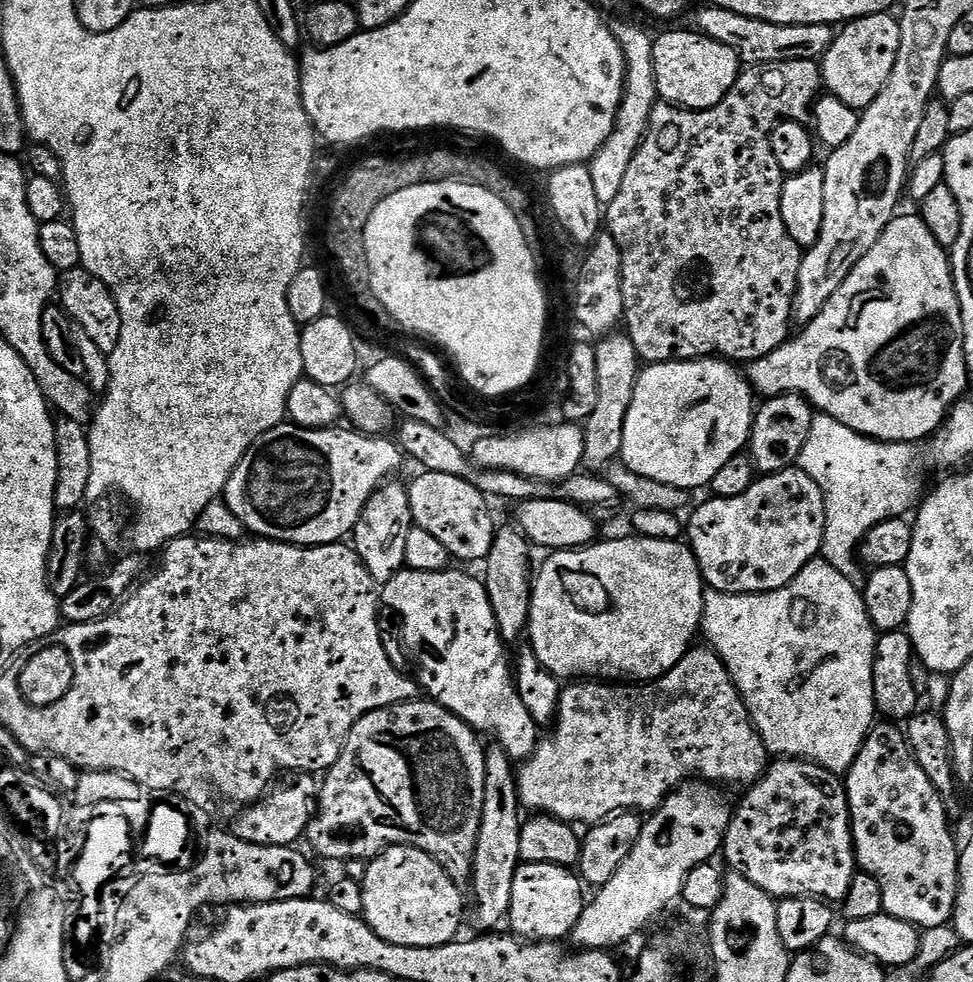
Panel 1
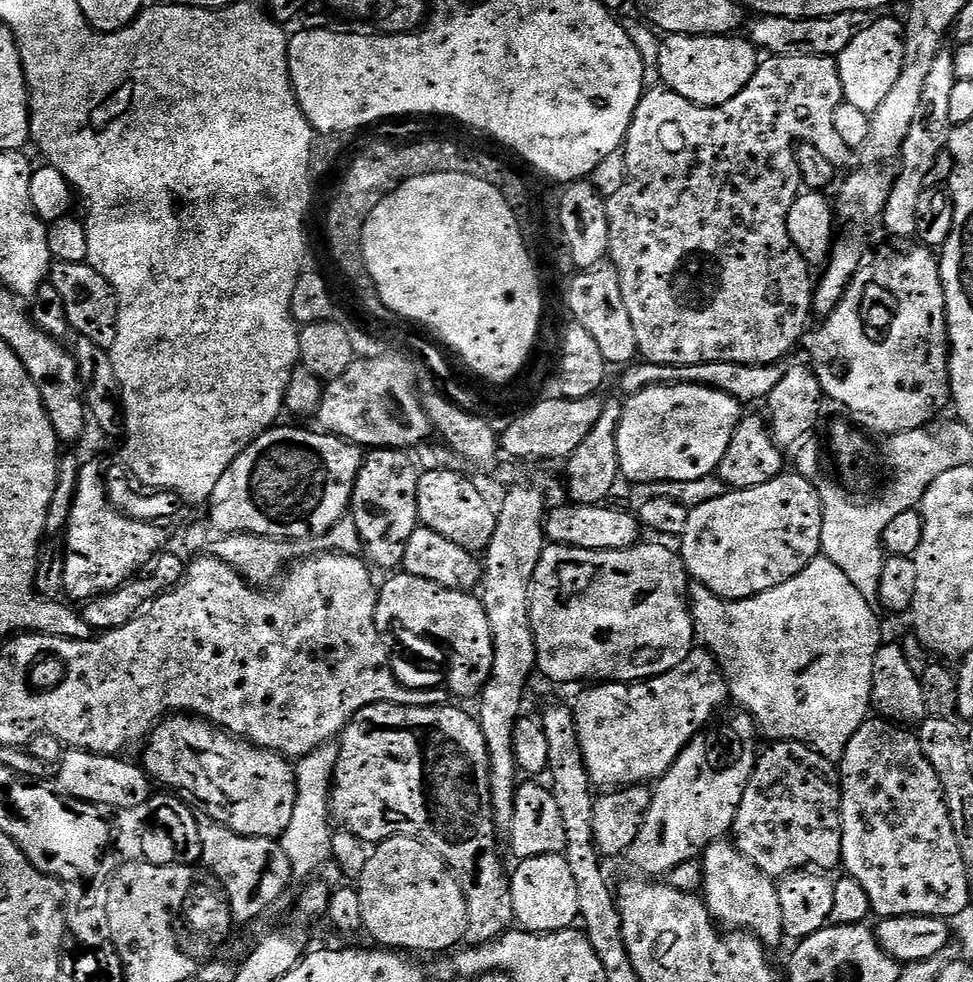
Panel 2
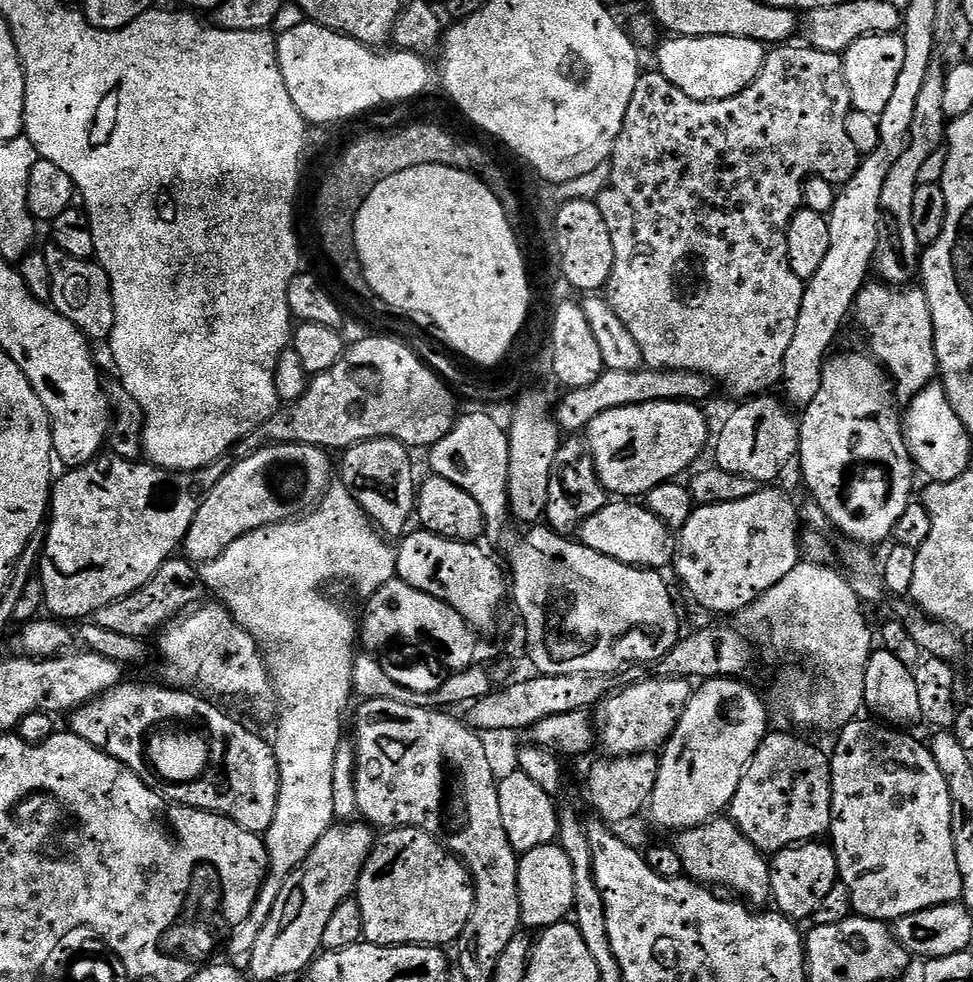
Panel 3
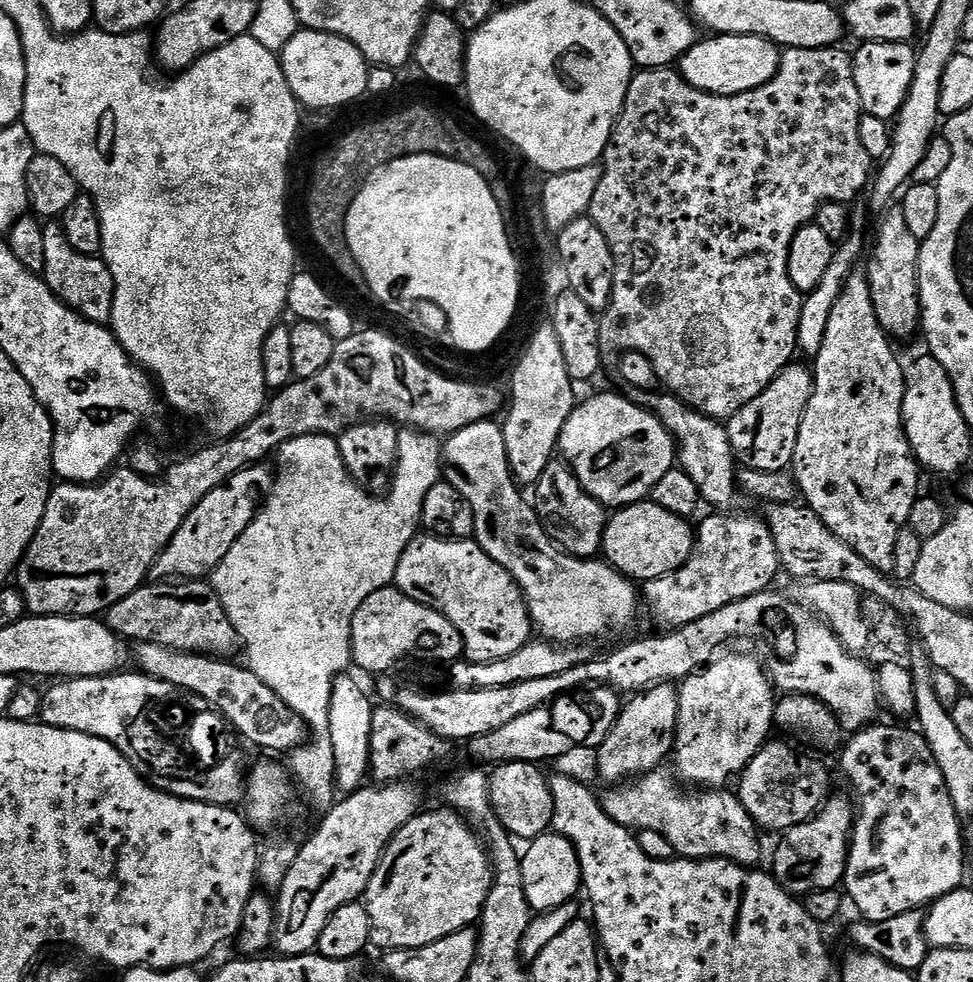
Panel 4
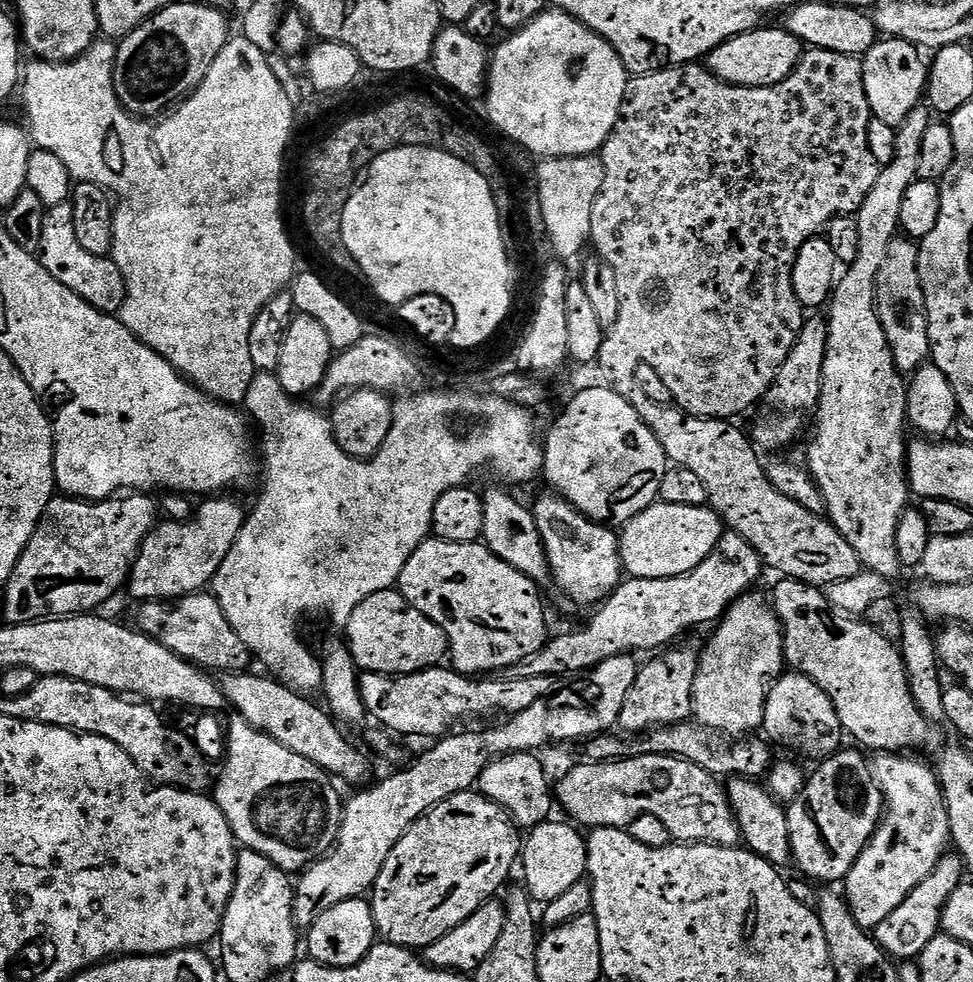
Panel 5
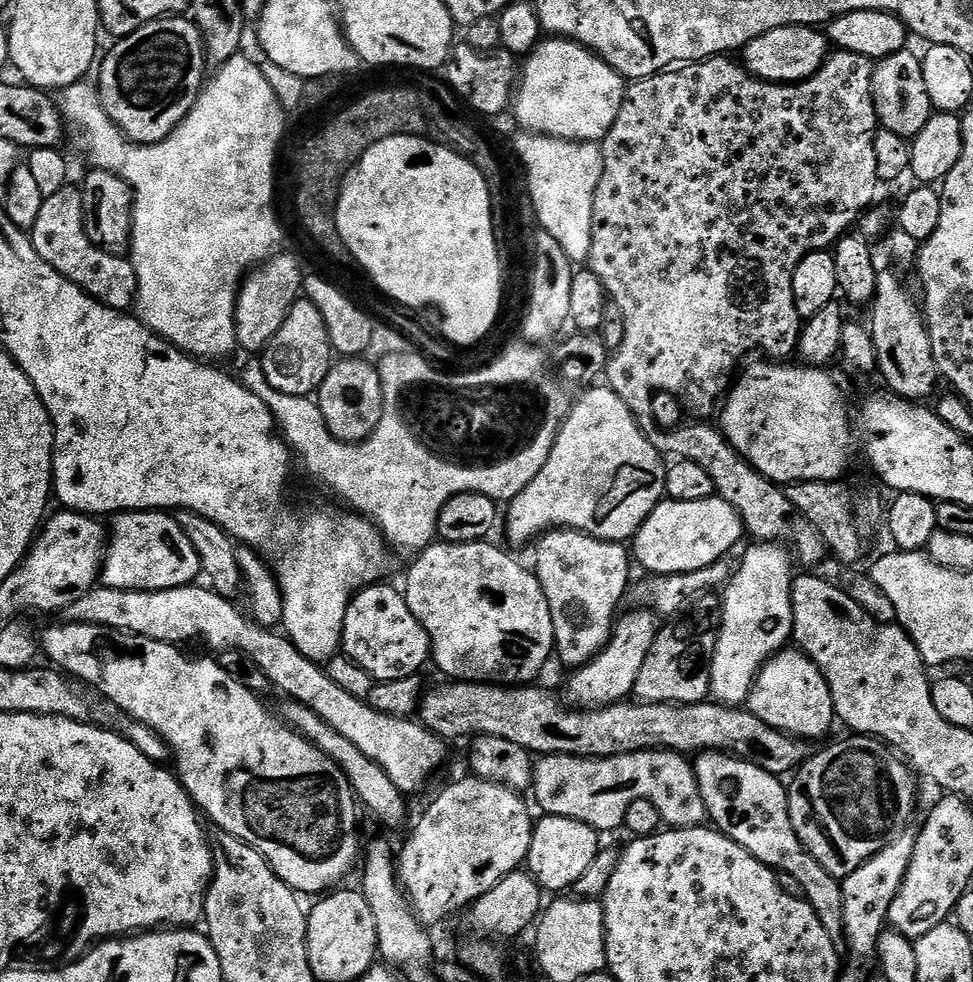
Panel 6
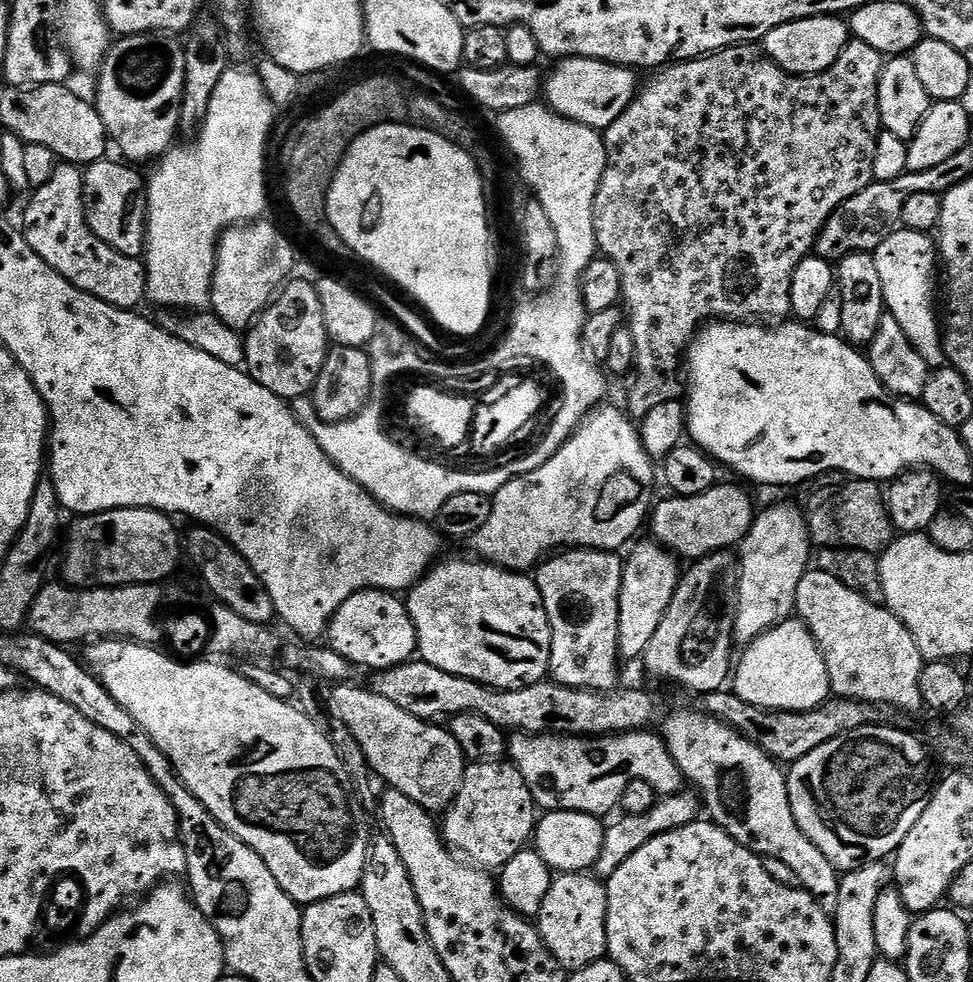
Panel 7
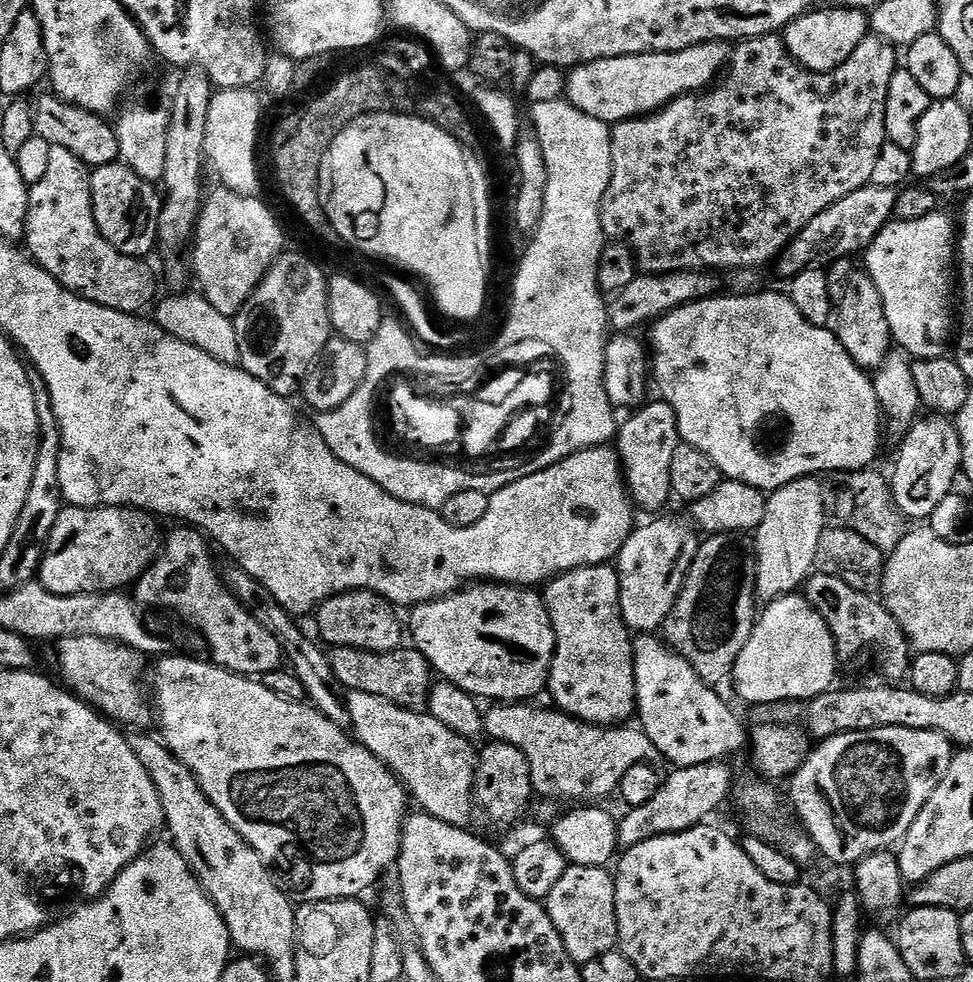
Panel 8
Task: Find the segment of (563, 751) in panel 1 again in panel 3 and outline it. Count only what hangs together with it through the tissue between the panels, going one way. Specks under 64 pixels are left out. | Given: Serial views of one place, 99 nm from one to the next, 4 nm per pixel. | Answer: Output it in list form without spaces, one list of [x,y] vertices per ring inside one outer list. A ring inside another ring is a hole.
[[[645,678],[629,684],[605,696],[604,703],[594,712],[594,724],[598,729],[598,740],[609,757],[639,756],[663,749],[686,710],[688,699],[694,691],[693,685],[684,678]]]

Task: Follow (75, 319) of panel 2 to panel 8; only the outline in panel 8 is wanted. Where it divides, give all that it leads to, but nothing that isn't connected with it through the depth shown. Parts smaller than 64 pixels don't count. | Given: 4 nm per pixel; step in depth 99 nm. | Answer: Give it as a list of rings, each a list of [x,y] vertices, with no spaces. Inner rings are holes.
[[[52,146],[42,182],[31,185],[28,190],[23,238],[26,251],[74,295],[110,310],[143,313],[143,308],[153,303],[156,280],[143,259],[114,250],[114,246],[102,238],[98,222],[94,222],[91,181],[92,169],[82,162],[82,158],[70,154],[70,150],[64,150],[62,146]]]

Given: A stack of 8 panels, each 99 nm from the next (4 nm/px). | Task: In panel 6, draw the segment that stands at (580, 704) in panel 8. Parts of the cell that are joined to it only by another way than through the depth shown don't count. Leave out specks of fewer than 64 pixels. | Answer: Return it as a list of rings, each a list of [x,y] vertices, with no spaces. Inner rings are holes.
[[[554,528],[550,532],[544,533],[535,541],[534,549],[536,548],[536,564],[534,563],[534,571],[538,582],[542,586],[542,590],[546,594],[546,602],[550,602],[550,618],[554,622],[554,638],[556,639],[556,646],[554,649],[555,655],[560,656],[562,663],[568,667],[568,670],[575,670],[584,664],[588,664],[597,656],[605,646],[608,645],[608,640],[612,637],[612,629],[614,621],[617,619],[618,612],[616,607],[620,604],[620,599],[624,596],[624,591],[628,588],[628,560],[630,564],[630,552],[623,543],[615,540],[599,540],[593,536],[587,536],[585,532],[576,532],[573,528]]]

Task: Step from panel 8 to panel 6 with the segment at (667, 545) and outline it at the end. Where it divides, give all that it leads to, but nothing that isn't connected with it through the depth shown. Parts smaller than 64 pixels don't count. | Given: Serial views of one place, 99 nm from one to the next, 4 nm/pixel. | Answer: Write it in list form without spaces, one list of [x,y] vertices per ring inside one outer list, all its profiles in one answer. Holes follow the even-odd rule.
[[[628,612],[615,621],[612,637],[608,645],[591,660],[571,673],[568,680],[569,705],[578,708],[604,708],[607,704],[624,702],[636,691],[638,674],[642,674],[642,662],[646,662],[646,654],[650,654],[650,646],[654,646],[654,638],[658,631],[657,613]]]

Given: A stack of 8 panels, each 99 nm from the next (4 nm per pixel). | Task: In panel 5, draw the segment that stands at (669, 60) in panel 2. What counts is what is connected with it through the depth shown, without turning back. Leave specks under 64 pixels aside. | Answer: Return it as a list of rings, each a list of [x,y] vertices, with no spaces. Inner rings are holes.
[[[761,26],[753,32],[735,36],[715,48],[706,57],[706,67],[722,82],[737,84],[743,88],[769,88],[780,84],[800,65],[802,45],[799,38],[790,34],[787,27]]]

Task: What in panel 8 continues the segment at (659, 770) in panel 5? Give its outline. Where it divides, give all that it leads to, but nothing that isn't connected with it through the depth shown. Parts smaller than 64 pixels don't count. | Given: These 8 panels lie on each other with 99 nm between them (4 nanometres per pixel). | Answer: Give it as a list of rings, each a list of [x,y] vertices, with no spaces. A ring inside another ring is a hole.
[[[496,702],[491,705],[492,708],[483,713],[484,715],[484,736],[489,741],[497,744],[509,744],[518,750],[522,750],[522,754],[526,754],[526,762],[530,764],[530,782],[532,783],[532,791],[537,797],[552,798],[548,796],[557,796],[560,800],[576,800],[572,802],[600,802],[603,796],[608,796],[617,791],[620,787],[622,774],[626,774],[626,770],[630,770],[630,766],[638,764],[655,765],[658,760],[658,753],[656,747],[650,742],[650,738],[645,734],[644,729],[639,726],[601,726],[599,724],[585,724],[582,720],[576,720],[573,716],[567,716],[565,712],[553,710],[548,708],[532,708],[531,703],[528,702]]]

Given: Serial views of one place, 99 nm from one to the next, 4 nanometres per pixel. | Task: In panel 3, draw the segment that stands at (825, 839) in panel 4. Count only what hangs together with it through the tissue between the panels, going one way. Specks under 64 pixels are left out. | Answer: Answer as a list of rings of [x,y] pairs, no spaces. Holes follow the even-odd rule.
[[[824,842],[795,844],[792,848],[775,853],[771,857],[770,867],[771,899],[774,904],[776,900],[775,907],[781,914],[797,922],[811,921],[822,898],[826,898],[826,894],[830,894],[832,887],[838,883],[836,854]]]

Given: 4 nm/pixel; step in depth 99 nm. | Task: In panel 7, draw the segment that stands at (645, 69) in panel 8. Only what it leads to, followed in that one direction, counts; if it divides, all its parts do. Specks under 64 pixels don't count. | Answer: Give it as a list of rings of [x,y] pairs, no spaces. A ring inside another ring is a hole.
[[[564,58],[552,73],[546,76],[546,104],[553,112],[565,116],[579,124],[585,124],[597,130],[609,128],[630,106],[638,91],[637,73],[631,68],[622,68],[619,64],[607,64],[605,60],[581,60]]]

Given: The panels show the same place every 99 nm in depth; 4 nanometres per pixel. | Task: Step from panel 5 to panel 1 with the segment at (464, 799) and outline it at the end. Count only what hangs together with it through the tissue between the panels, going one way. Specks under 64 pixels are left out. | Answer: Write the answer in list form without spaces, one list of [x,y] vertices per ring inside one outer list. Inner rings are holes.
[[[409,844],[385,847],[379,856],[367,861],[362,883],[362,918],[378,938],[386,938],[394,946],[433,948],[451,944],[461,935],[460,923],[466,920],[465,893],[430,854]]]

